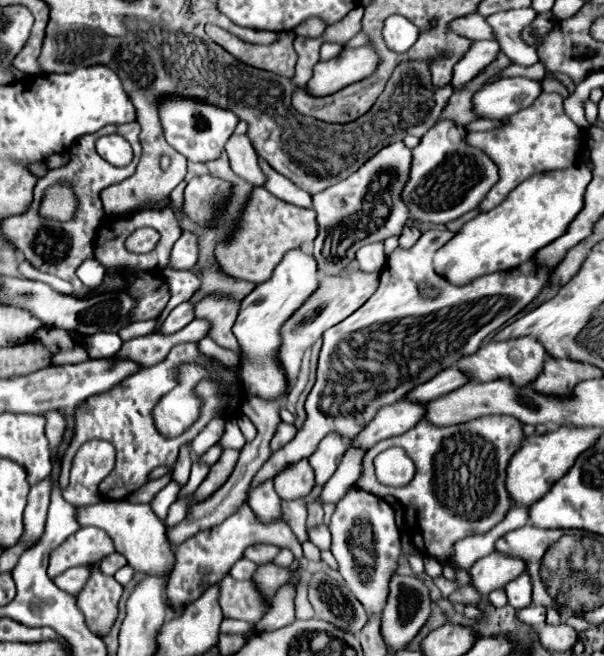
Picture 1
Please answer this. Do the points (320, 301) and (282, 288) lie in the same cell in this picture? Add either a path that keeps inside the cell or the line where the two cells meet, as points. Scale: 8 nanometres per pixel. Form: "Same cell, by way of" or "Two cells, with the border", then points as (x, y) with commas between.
Two cells, with the border (286, 374), (279, 358), (283, 326), (305, 304), (308, 297), (315, 293), (321, 278)

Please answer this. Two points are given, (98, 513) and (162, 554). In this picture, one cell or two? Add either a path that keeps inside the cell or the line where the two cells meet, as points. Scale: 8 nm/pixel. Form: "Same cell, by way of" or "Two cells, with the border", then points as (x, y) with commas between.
Same cell, by way of (132, 540)

